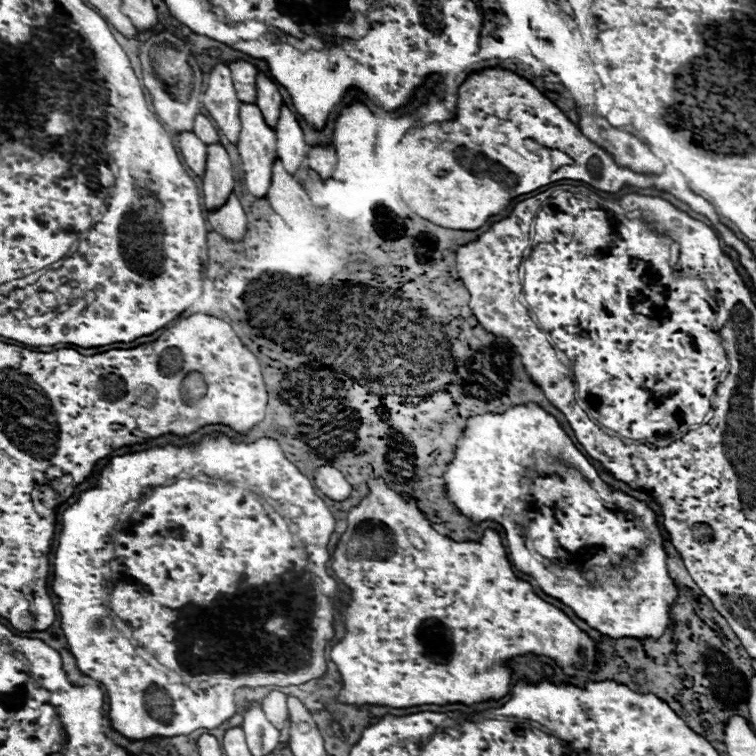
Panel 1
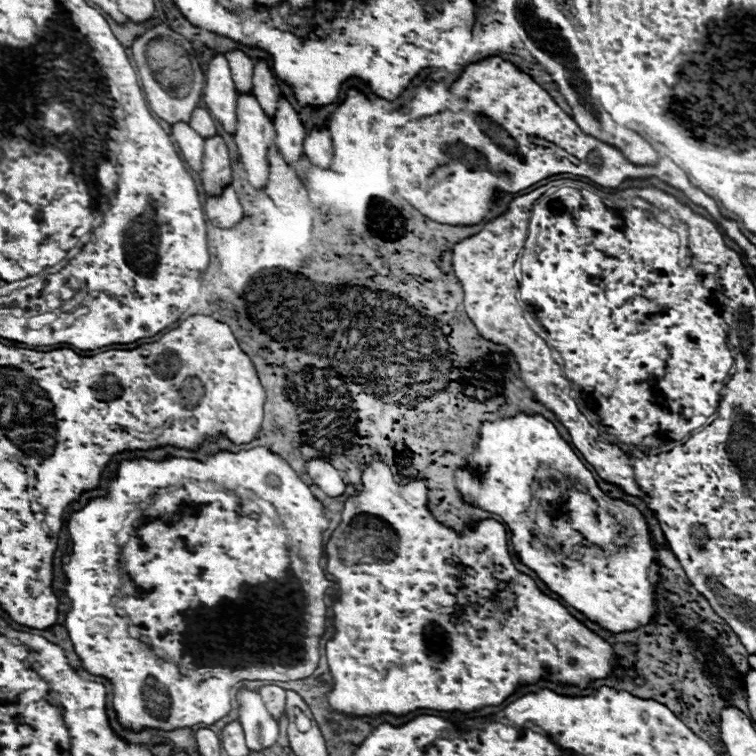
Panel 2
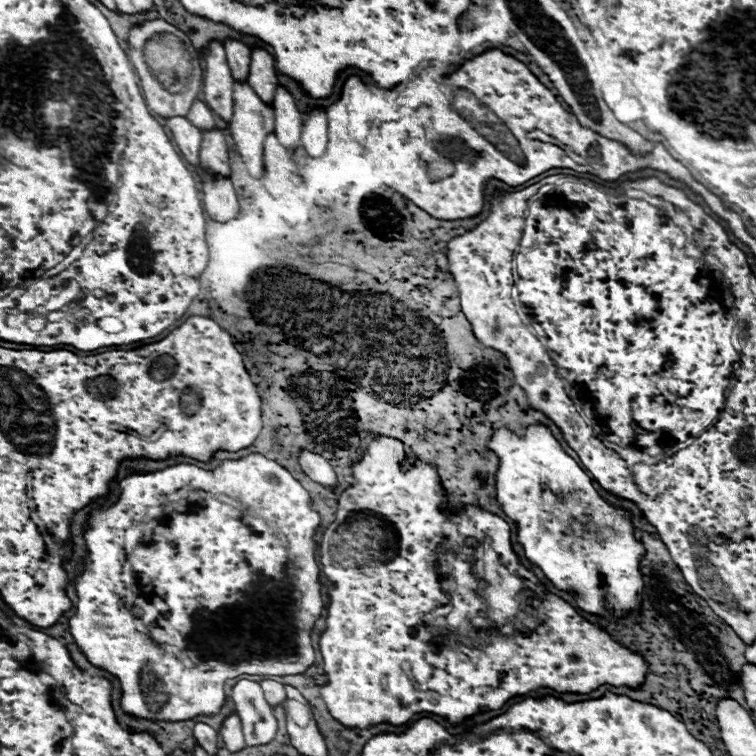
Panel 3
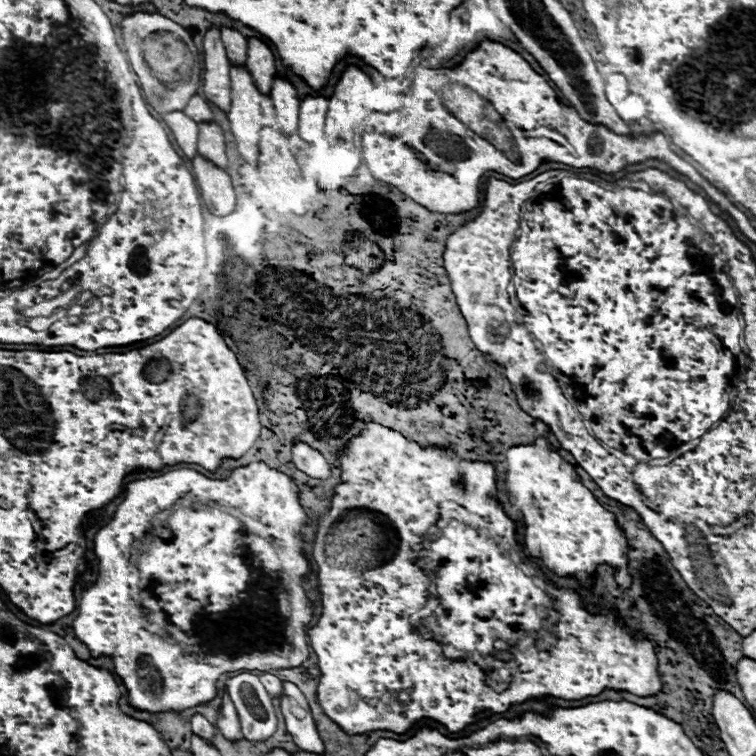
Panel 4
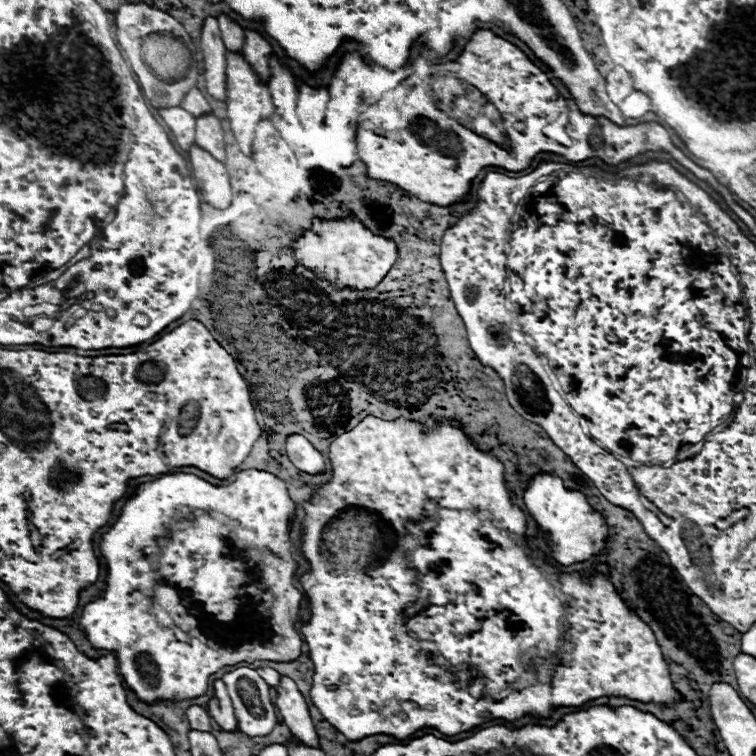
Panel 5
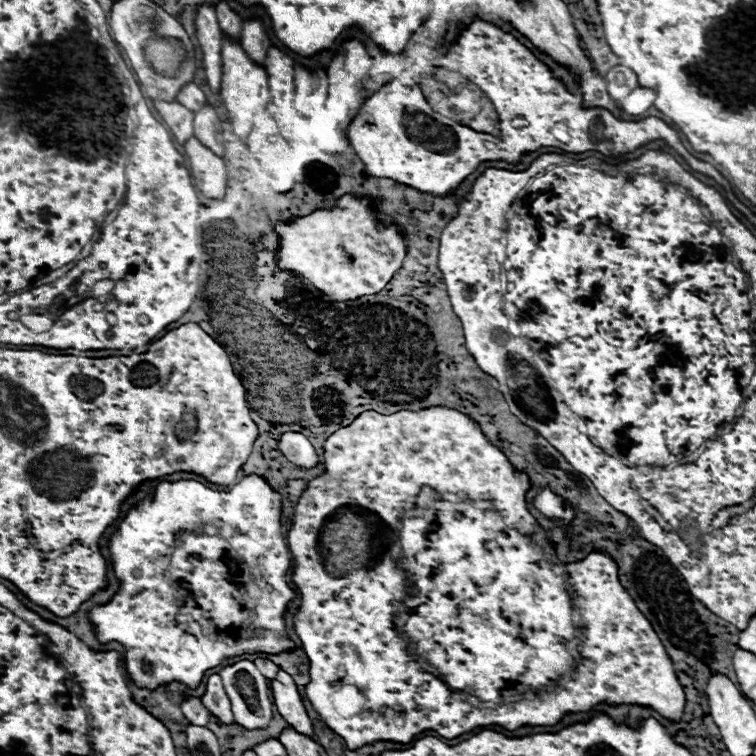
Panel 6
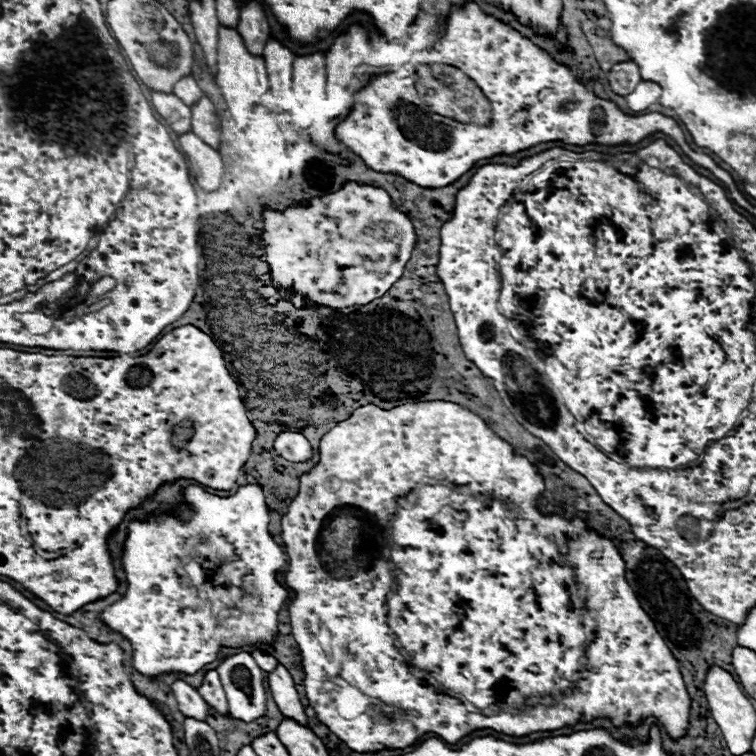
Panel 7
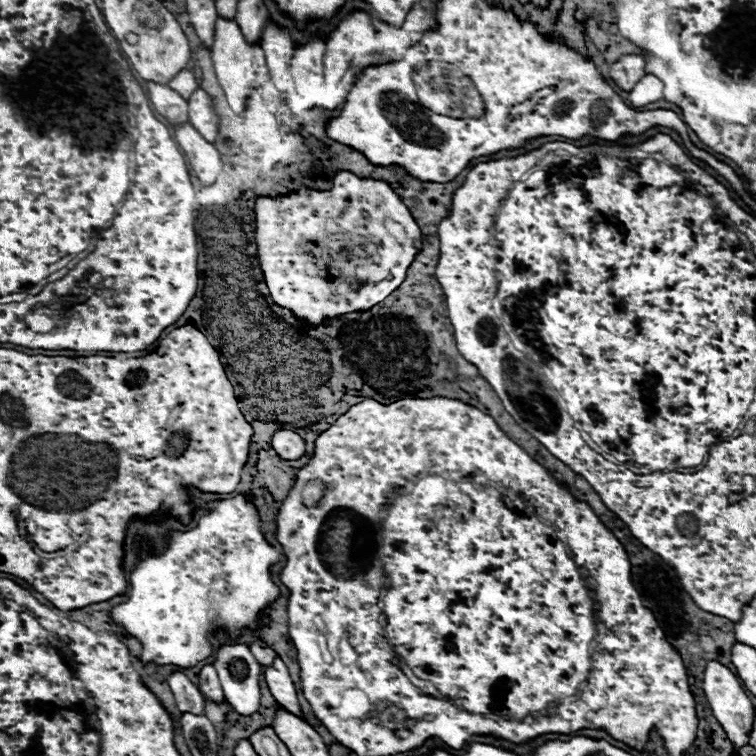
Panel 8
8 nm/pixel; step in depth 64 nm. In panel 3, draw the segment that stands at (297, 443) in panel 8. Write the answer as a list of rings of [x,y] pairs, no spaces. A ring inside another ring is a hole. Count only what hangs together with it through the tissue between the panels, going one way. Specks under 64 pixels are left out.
[[[300,452],[298,462],[302,466],[302,470],[318,484],[334,488],[338,484],[336,480],[336,472],[334,468],[328,464],[328,460],[324,460],[320,454],[312,454],[312,452]]]

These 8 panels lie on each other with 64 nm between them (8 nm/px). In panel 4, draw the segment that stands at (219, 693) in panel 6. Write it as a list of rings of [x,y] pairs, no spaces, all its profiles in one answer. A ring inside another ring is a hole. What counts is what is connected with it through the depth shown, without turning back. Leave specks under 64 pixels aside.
[[[228,694],[222,696],[222,710],[220,710],[220,718],[216,722],[216,728],[220,730],[220,734],[230,740],[230,742],[238,742],[242,740],[242,730],[240,730],[240,720],[238,720],[238,714],[236,714],[236,708],[234,704],[230,702]]]

